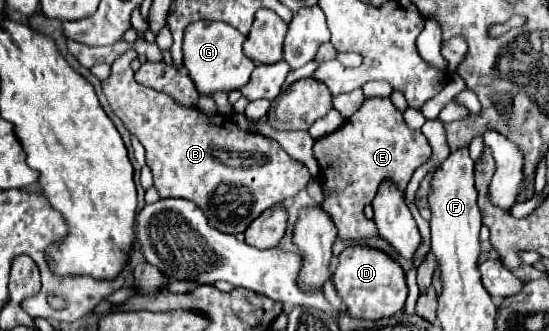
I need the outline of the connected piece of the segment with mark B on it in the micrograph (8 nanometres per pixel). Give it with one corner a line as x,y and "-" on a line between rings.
130,49
128,53
120,55
112,63
110,77
102,83
104,95
114,109
114,113
122,119
126,129
134,133
140,143
146,149
146,165
154,173
154,185
160,193
160,197
180,197
194,201
202,213
208,217
208,223
222,231
222,233
244,233
248,225
268,207
274,207
282,203
288,197
294,197
300,193
308,181
312,179
308,167
302,161
296,161
290,157
278,141
268,139
258,133
242,131
230,117
222,117
220,113
214,117
206,117
196,107
180,107
170,95
164,95
162,91
142,87
136,83
132,73
132,59
136,59
136,51

